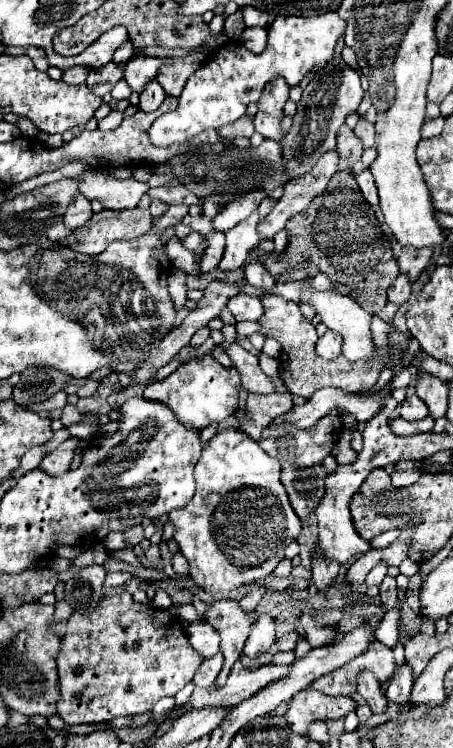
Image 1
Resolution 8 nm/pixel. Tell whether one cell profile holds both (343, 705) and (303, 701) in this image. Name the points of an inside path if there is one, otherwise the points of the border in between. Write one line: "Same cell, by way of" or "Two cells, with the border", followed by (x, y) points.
Same cell, by way of (334, 701), (301, 704)

